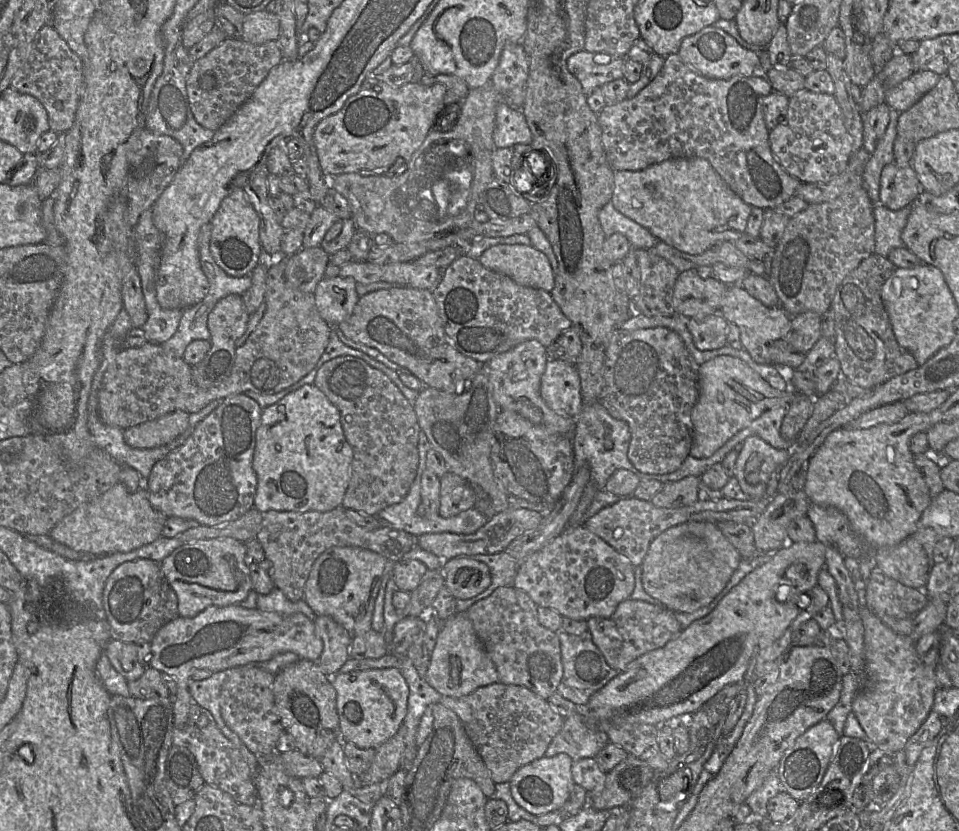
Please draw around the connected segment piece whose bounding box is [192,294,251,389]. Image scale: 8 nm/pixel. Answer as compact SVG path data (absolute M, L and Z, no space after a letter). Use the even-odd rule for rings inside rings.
M229 294L216 303L207 321L210 350L199 363L192 365L192 377L199 387L207 389L217 386L230 375L236 357L236 340L245 332L250 316L241 295Z

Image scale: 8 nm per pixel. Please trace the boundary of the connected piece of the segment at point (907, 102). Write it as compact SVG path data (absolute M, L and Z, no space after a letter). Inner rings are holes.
M929 70L916 71L900 84L889 89L885 94L885 102L898 112L906 111L934 88L940 77L941 75Z

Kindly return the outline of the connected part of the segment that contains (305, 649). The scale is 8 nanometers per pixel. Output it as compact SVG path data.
M231 605L208 607L192 618L177 617L159 629L151 641L151 649L150 666L169 674L177 683L177 693L173 698L174 726L183 728L194 703L189 682L195 670L219 672L268 661L282 652L294 652L302 659L317 662L323 651L323 642L314 622L302 613L279 614Z

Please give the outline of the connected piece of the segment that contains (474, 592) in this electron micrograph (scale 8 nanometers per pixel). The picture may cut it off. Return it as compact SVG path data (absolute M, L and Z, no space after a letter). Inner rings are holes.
M470 556L444 559L441 568L445 587L456 599L473 598L483 592L491 583L488 566Z

